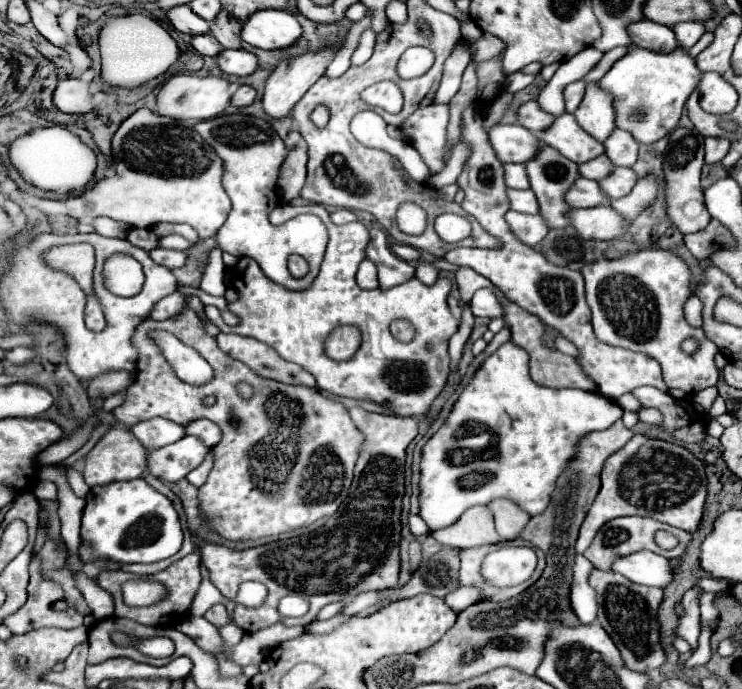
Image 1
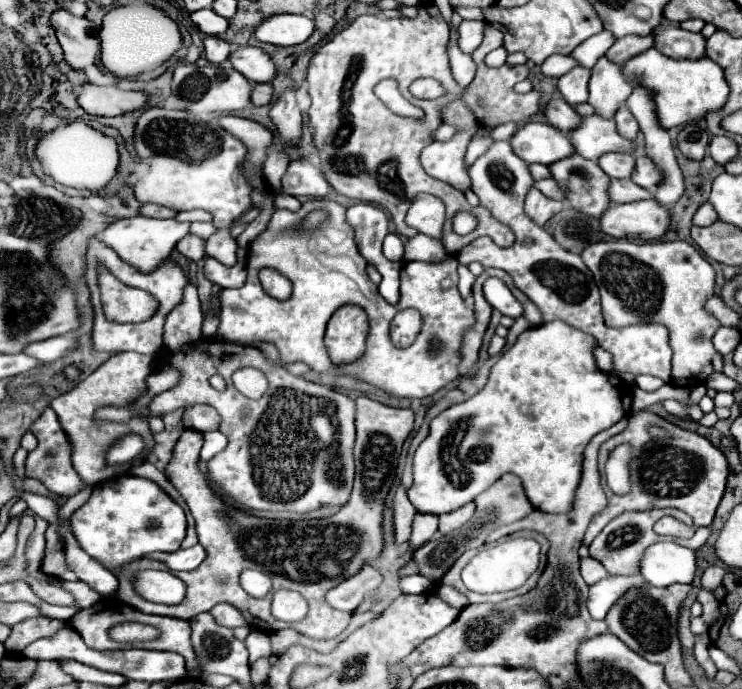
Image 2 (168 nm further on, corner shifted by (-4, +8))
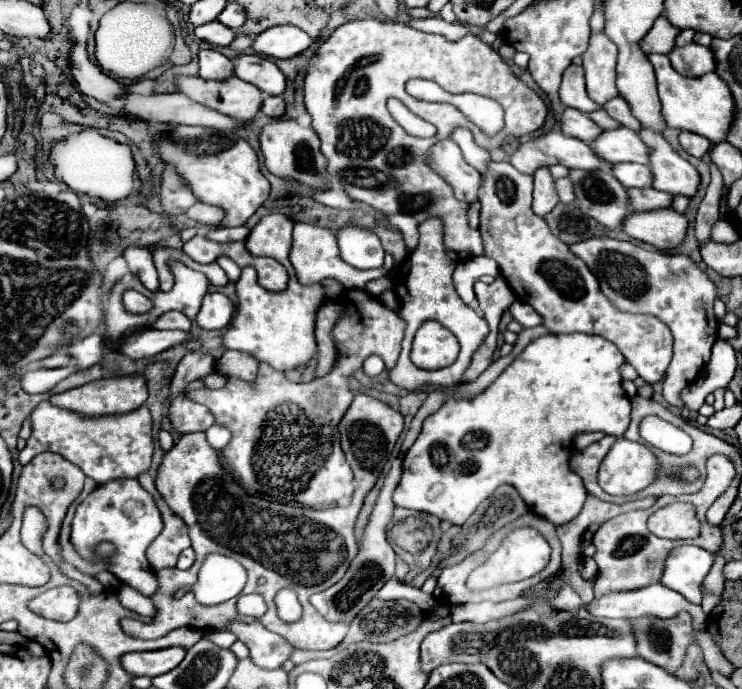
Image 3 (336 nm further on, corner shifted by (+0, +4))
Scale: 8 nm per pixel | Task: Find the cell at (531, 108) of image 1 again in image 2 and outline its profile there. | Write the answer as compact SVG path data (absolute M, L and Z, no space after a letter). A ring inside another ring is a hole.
M554 99L546 105L544 115L548 119L550 125L554 125L560 131L570 131L574 129L574 125L578 125L578 121L582 121L582 117L576 113L576 109L572 105L568 105L564 99Z

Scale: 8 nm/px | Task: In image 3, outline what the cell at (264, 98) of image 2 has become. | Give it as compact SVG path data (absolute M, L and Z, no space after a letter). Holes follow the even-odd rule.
M278 95L266 97L264 103L262 103L262 107L260 107L260 111L264 115L268 115L268 117L280 117L284 113L284 101L282 101L282 97L278 97Z

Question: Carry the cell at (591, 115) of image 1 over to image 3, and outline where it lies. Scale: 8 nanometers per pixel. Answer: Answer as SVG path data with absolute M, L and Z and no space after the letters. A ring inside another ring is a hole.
M592 33L590 47L582 55L582 65L586 71L588 97L598 105L604 105L618 95L616 57L618 47L604 33Z

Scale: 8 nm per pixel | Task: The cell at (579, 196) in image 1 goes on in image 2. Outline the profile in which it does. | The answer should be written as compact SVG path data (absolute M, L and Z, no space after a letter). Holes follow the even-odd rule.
M612 179L608 193L610 193L610 199L616 203L632 203L632 201L642 201L642 199L654 197L652 191L642 189L640 185L636 185L630 179Z

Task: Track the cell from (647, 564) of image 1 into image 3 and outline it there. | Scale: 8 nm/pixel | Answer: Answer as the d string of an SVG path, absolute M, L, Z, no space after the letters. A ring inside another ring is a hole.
M682 545L668 553L660 583L682 593L690 603L702 601L702 579L714 563L714 553L708 553L696 545Z

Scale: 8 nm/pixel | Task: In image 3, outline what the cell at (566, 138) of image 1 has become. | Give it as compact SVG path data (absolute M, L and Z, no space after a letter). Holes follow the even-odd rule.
M608 129L602 131L592 143L592 151L608 161L608 163L622 163L622 161L632 161L632 163L648 163L648 147L642 143L640 135L626 129Z

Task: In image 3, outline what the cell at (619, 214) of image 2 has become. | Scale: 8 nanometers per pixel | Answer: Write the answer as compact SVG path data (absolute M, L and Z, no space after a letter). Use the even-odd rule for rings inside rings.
M674 209L632 211L620 225L620 231L632 239L654 245L660 251L674 249L686 235L686 217L674 213Z

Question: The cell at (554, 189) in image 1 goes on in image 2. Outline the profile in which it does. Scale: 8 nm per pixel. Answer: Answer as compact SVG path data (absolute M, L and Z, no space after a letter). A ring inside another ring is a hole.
M572 155L556 161L554 165L550 165L550 169L552 177L564 189L570 207L590 217L600 217L612 205L608 197L610 177L602 173L596 161Z

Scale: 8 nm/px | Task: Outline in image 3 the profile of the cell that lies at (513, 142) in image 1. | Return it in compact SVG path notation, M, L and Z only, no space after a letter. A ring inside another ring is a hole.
M550 131L538 135L534 139L522 141L520 147L510 157L510 163L522 171L532 175L540 167L548 165L564 165L568 169L598 169L604 161L590 153L590 145L578 141L574 137L566 137L560 131Z

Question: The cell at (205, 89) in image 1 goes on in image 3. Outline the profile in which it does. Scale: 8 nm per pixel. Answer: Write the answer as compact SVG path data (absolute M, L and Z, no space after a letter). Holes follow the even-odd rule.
M178 75L174 79L180 93L188 95L192 101L206 105L218 113L224 113L236 121L250 121L260 113L260 105L266 95L238 77L228 77L224 81L208 81L202 77Z

